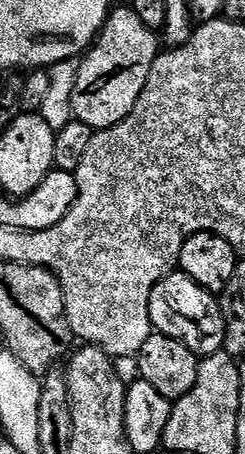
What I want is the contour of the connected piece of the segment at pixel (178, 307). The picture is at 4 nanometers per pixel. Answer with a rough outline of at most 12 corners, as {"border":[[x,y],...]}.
{"border":[[175,271],[150,323],[199,358],[223,350],[219,298]]}

